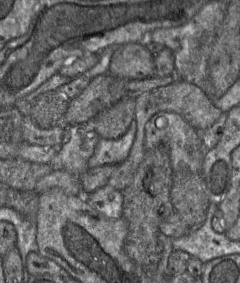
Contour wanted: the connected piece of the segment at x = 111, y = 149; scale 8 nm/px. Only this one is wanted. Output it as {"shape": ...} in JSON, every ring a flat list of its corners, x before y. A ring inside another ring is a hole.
{"shape":[[134,120,127,132,119,139,100,138,93,155,88,161,88,168,97,168,107,164,118,166,123,163,130,153,136,130,137,124]]}

